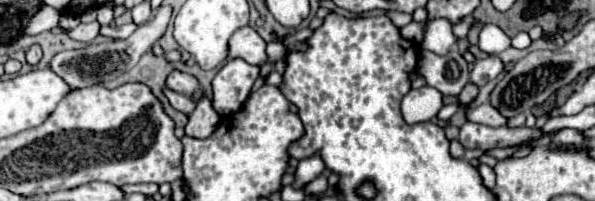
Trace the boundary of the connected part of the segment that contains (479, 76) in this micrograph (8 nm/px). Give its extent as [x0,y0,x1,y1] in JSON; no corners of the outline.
[470,55,504,87]

